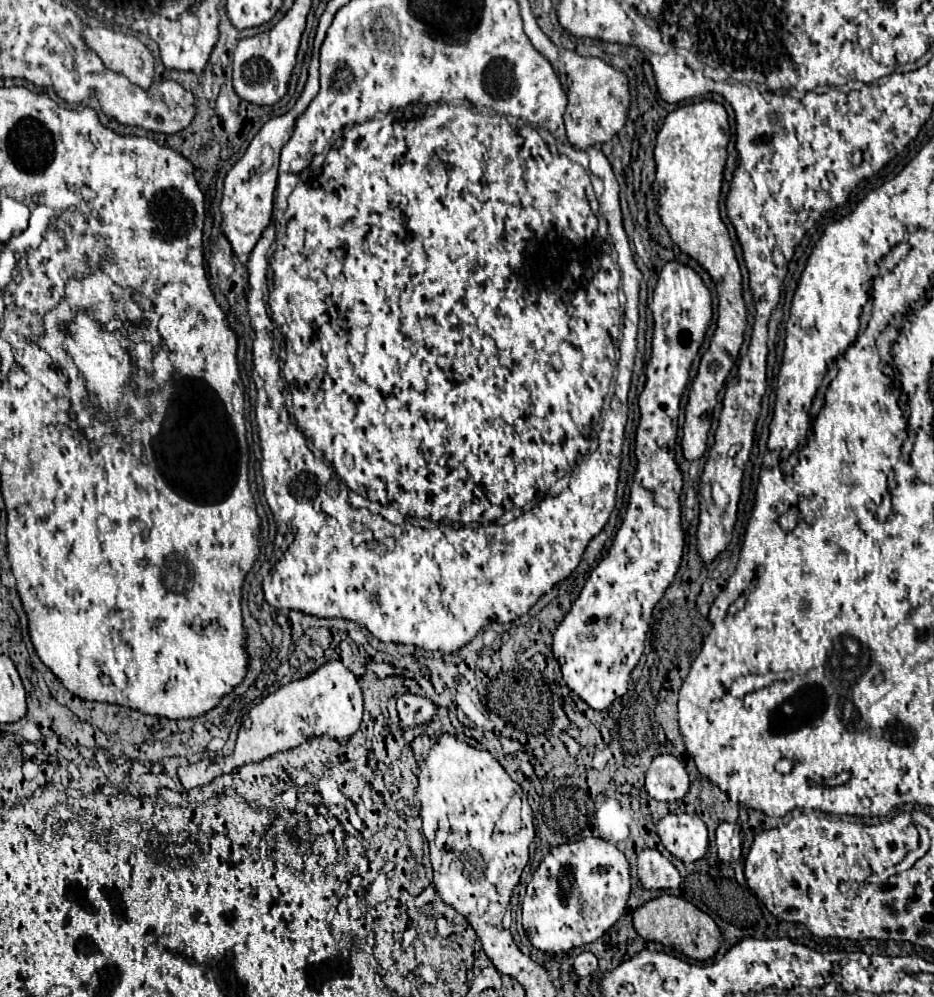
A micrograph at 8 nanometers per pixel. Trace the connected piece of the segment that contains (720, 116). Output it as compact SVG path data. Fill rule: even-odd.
M703 100L703 102L695 102L695 104L687 104L681 106L679 110L671 112L663 124L663 128L657 134L657 142L655 142L655 164L657 164L657 176L655 176L655 190L659 196L659 216L663 220L663 224L667 226L673 242L679 244L679 248L689 254L691 258L695 258L713 278L715 288L717 288L717 296L719 296L719 316L717 316L717 330L711 338L711 346L705 352L705 356L701 358L699 364L699 372L693 380L691 392L689 392L689 402L687 402L687 410L685 410L685 426L683 426L683 454L685 458L691 460L699 460L705 450L707 450L707 434L709 434L709 420L703 420L701 414L711 414L715 404L717 404L717 394L721 392L725 378L729 374L729 370L733 368L733 358L739 354L739 348L743 344L743 334L745 334L745 326L747 326L747 306L743 300L743 278L741 278L741 270L735 258L735 248L729 236L729 230L725 226L725 222L721 220L721 212L719 212L719 196L721 196L721 182L723 182L723 170L725 170L725 160L727 160L727 144L729 144L729 116L727 110L723 108L723 104L719 102L711 102L711 100Z

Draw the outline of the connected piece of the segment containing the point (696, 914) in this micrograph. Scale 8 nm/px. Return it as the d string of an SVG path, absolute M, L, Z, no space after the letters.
M671 894L657 896L657 898L645 902L643 906L639 906L633 912L633 926L643 940L671 946L691 960L713 958L715 952L719 950L719 942L721 942L721 932L709 914L701 912L693 904L685 902L683 898L677 898Z

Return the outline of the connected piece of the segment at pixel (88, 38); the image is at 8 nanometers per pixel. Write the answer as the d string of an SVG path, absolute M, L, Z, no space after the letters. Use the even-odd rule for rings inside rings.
M85 28L83 42L93 50L107 68L123 74L135 86L147 90L153 84L153 54L135 36L115 32L111 28Z

